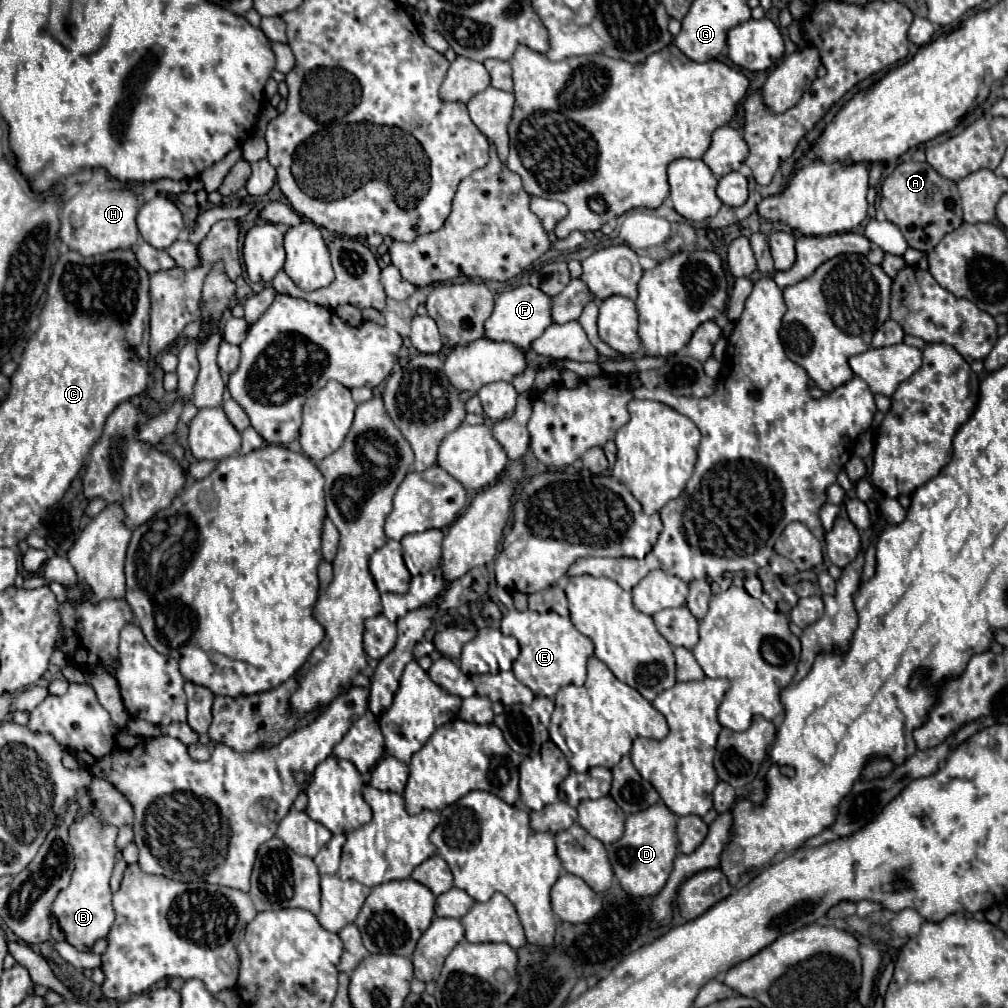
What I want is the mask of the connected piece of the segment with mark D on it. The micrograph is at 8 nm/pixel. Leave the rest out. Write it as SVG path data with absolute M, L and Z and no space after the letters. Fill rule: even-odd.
M658 802L642 812L630 814L626 818L624 836L608 846L608 858L614 868L620 886L630 896L656 896L672 870L672 860L678 854L678 836L676 836L676 816L666 808L664 802Z

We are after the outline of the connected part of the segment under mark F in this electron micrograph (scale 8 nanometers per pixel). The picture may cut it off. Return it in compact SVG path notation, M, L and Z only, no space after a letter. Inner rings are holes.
M530 284L518 286L512 290L506 290L496 296L494 300L494 310L490 318L484 324L484 336L494 342L508 342L514 344L516 348L528 352L530 344L542 336L542 332L552 324L550 318L550 296L540 292L538 288L532 288Z

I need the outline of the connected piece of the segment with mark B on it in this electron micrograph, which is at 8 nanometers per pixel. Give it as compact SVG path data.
M90 802L88 812L74 820L68 828L68 838L74 848L74 872L70 886L58 892L52 902L52 912L66 934L66 940L80 952L90 952L92 944L98 938L104 938L114 924L114 908L112 908L112 892L110 892L110 876L116 864L116 834L118 830L112 824L102 824L94 814L94 802Z

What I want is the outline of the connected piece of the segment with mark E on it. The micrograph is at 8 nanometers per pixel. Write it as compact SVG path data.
M514 608L502 618L500 630L508 636L516 636L520 642L520 656L512 666L514 676L528 686L534 694L554 700L556 692L568 684L582 686L586 680L586 660L594 654L594 644L588 636L580 634L570 618L562 618L556 612L538 614L532 610L516 612Z

